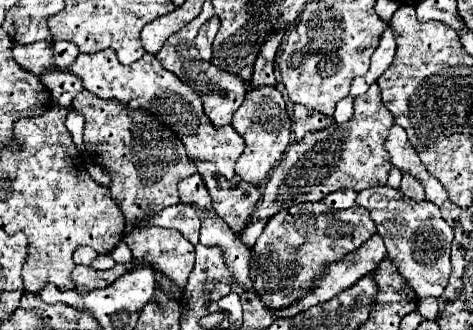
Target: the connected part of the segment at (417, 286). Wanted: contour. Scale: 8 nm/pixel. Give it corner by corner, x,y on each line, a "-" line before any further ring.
375,186
359,192
357,204
369,210
377,232
385,240
389,260
397,266
399,274
411,282
415,294
439,298
451,276
449,246
453,240
453,230
441,218
439,208
427,200
417,204
403,196
401,190
393,190
389,186

